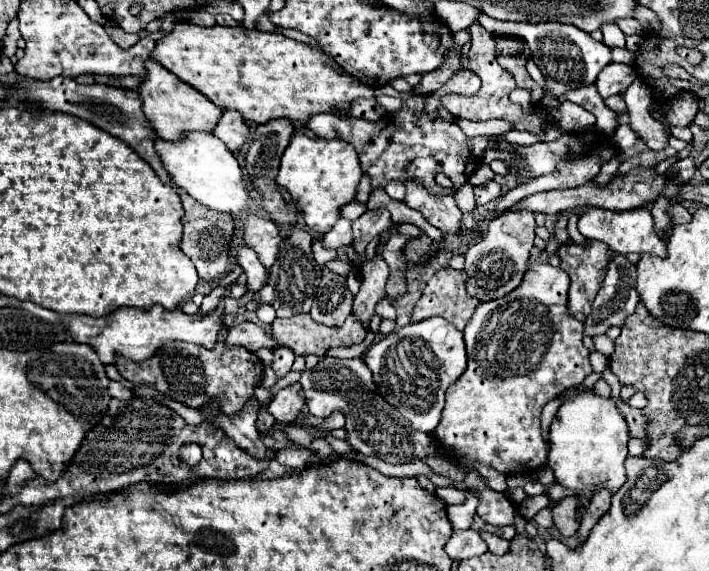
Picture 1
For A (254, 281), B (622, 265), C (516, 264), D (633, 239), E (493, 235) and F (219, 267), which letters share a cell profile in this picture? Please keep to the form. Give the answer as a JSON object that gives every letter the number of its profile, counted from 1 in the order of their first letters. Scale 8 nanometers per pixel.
{"A":1,"B":2,"C":3,"D":4,"E":3,"F":5}

